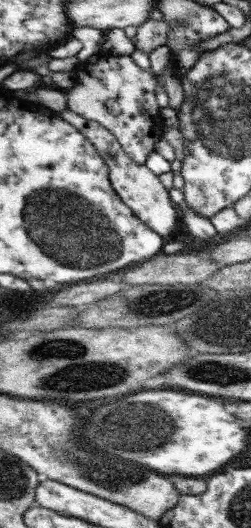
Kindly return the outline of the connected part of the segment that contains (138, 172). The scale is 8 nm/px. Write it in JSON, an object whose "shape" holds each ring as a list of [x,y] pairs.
{"shape":[[[62,109],[58,116],[71,127],[75,127],[81,133],[91,146],[96,149],[97,154],[101,157],[107,167],[108,180],[114,193],[119,197],[121,203],[125,204],[139,220],[142,221],[151,231],[158,233],[161,237],[170,233],[177,221],[178,208],[170,201],[167,189],[157,179],[152,171],[149,171],[145,165],[138,165],[127,157],[123,149],[117,144],[115,137],[109,134],[107,129],[98,125],[95,121],[85,120],[79,115],[75,115],[69,109]]]}

